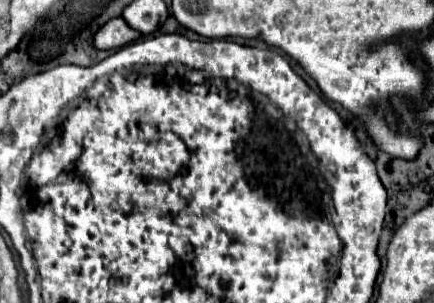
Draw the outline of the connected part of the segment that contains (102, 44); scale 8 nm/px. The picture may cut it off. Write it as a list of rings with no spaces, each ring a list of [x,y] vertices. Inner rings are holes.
[[[112,18],[98,28],[92,44],[98,50],[114,50],[114,48],[122,48],[122,46],[138,40],[140,36],[142,34],[138,30],[130,28],[124,18]]]

